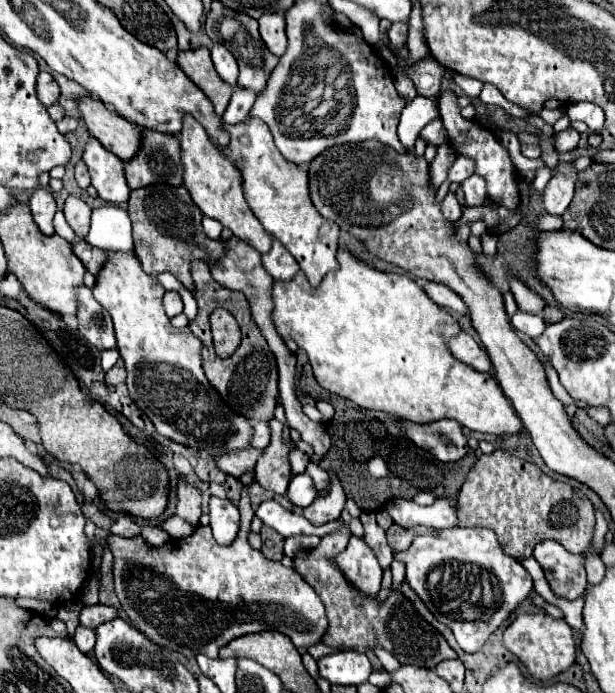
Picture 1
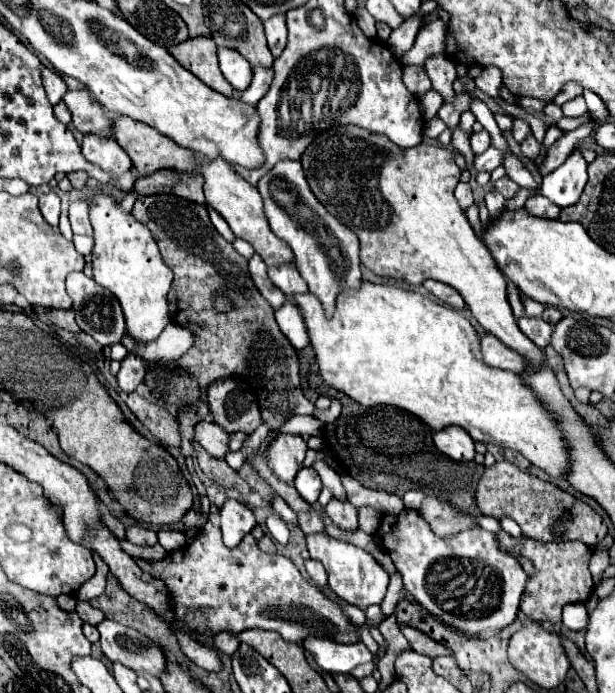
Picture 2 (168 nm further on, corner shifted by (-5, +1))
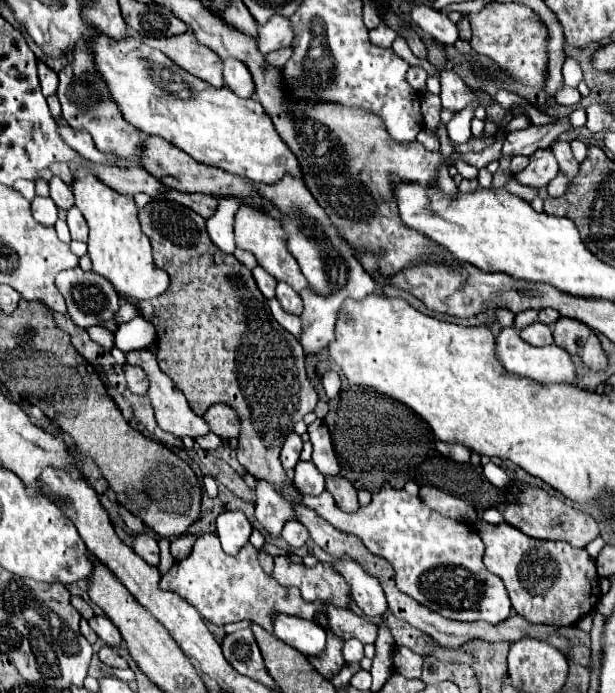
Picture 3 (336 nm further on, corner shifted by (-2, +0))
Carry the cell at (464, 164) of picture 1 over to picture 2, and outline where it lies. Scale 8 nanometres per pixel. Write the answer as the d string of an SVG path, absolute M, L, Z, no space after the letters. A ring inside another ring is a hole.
M490 147L482 155L474 157L474 169L476 171L488 171L488 173L492 173L498 165L502 165L502 153L496 151L494 147Z

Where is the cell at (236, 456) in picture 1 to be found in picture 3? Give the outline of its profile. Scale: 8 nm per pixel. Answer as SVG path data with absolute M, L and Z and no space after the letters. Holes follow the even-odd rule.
M143 348L143 350L131 350L131 352L127 352L125 356L127 356L127 364L141 366L141 368L145 370L147 378L149 378L149 384L151 384L151 386L149 386L147 396L151 398L151 404L153 404L153 408L155 408L155 420L157 420L157 424L159 424L161 430L171 432L171 434L177 436L177 438L183 438L183 436L197 438L197 436L203 436L203 434L209 432L209 426L205 424L205 420L203 420L201 416L197 416L197 414L189 408L183 392L177 390L177 386L173 386L173 380L171 380L167 374L161 372L161 368L159 368L153 352L149 352L147 348Z

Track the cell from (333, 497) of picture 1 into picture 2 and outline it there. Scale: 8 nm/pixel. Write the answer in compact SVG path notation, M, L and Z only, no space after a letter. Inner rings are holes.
M320 503L310 505L308 511L298 513L298 523L304 533L320 533L324 531L324 507Z

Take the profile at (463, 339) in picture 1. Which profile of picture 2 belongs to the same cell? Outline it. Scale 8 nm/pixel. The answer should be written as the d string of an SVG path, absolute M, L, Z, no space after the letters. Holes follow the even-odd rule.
M492 335L480 337L480 349L482 349L482 361L488 367L508 369L508 371L514 371L514 373L524 373L526 371L524 359L518 353L514 353L512 349L504 347L504 343L500 343Z

